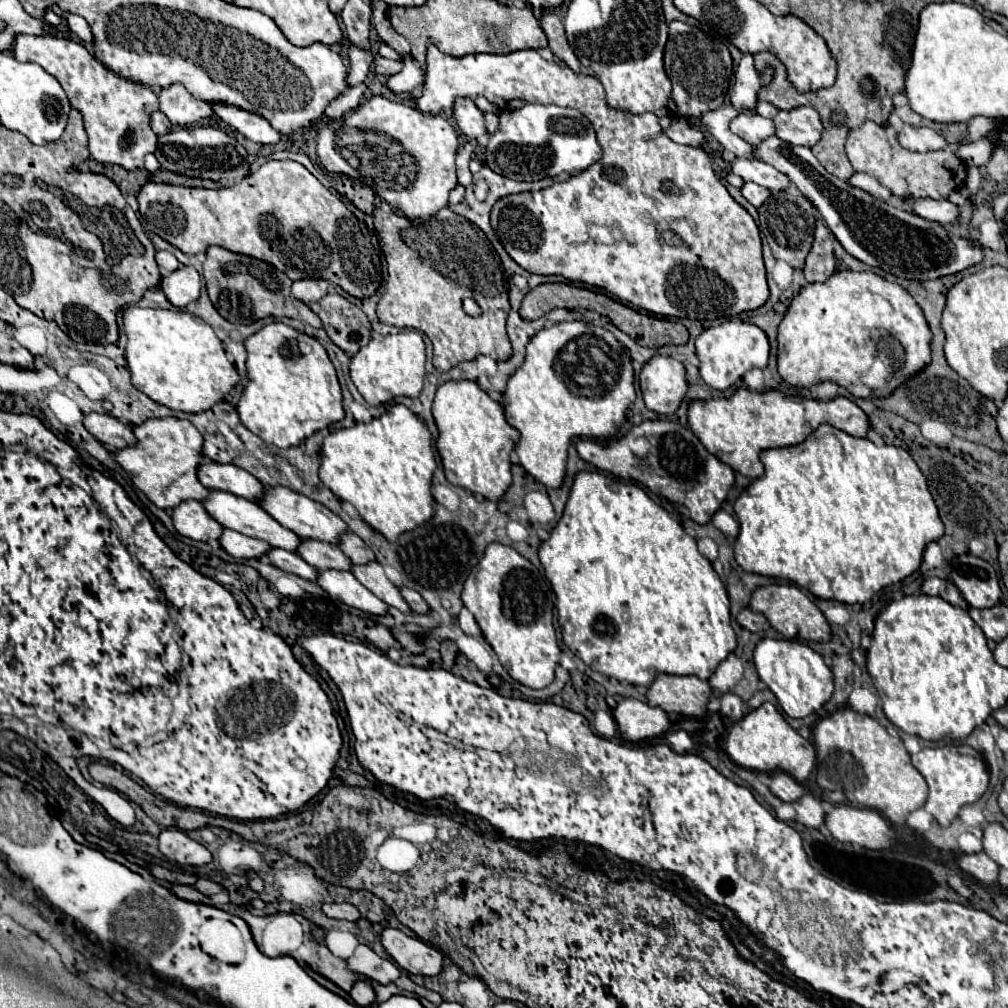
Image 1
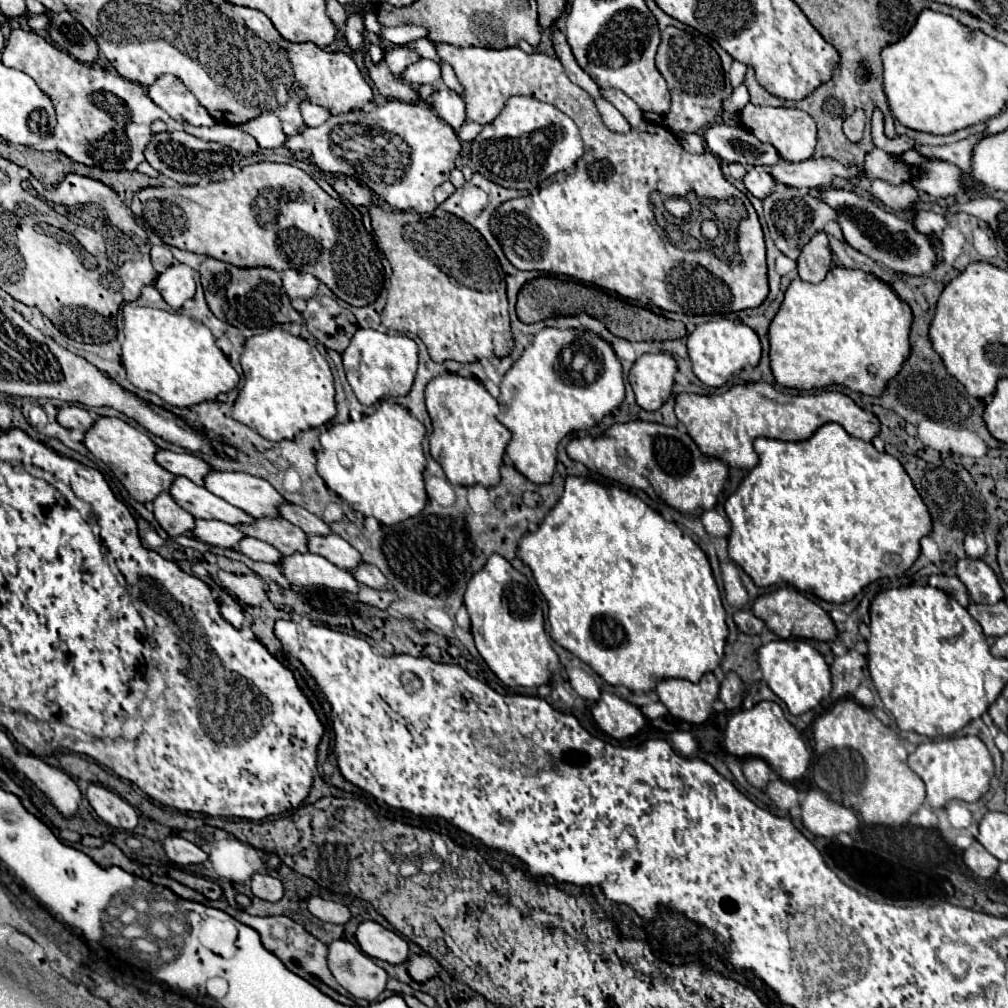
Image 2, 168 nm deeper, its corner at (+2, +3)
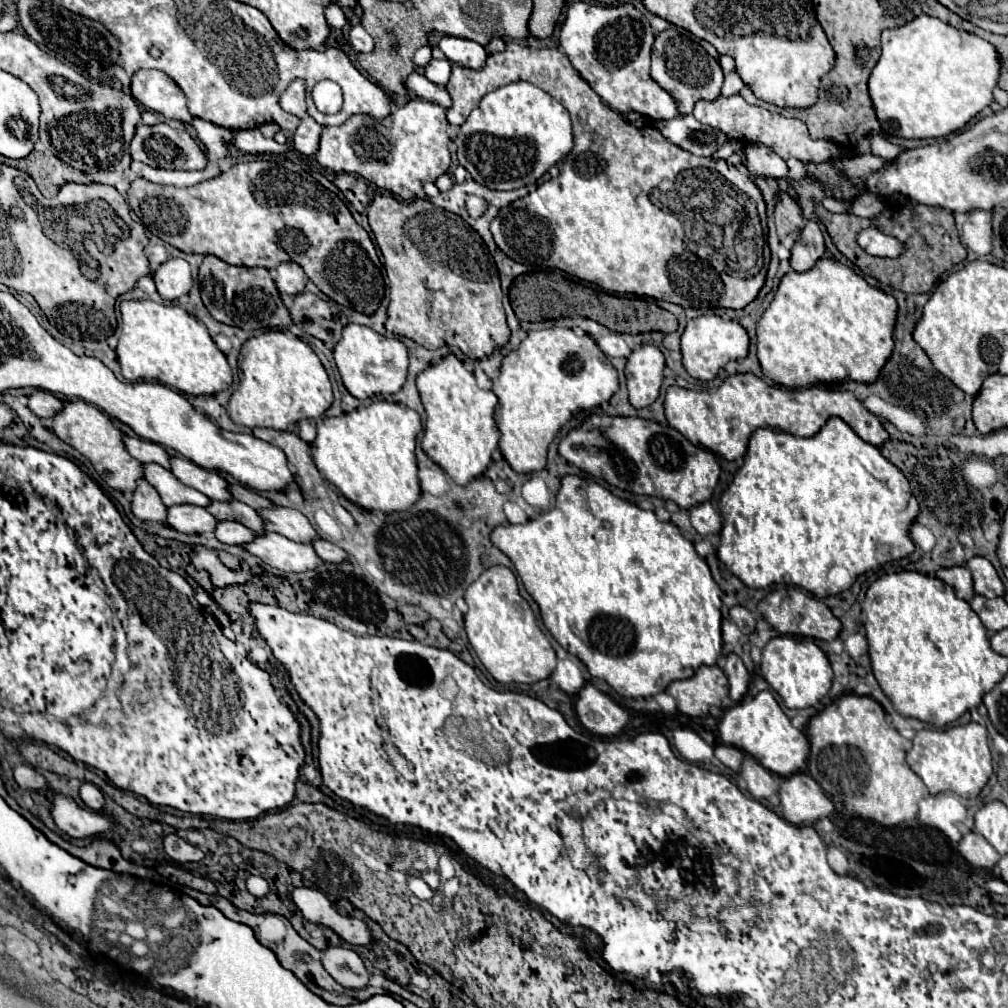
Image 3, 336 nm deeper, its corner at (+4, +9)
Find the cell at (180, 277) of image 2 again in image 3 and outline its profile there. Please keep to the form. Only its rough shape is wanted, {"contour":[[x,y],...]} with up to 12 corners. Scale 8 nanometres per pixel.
{"contour":[[169,258],[153,274],[163,300],[191,290],[191,268]]}

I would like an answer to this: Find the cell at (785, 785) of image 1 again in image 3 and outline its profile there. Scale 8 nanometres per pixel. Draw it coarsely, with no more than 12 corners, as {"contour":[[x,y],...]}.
{"contour":[[715,746],[715,756],[733,772],[741,772],[743,752]]}

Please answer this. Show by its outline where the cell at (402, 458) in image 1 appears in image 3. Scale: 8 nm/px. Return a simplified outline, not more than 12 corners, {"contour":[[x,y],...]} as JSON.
{"contour":[[379,400],[317,424],[311,456],[353,504],[421,496],[415,410]]}

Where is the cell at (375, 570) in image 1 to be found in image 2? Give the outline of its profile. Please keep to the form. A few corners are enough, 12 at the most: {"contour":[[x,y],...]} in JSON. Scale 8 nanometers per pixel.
{"contour":[[307,534],[307,550],[343,570],[361,562],[359,552],[335,534]]}

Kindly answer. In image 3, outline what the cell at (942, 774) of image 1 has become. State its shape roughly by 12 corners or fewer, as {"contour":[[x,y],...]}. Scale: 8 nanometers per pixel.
{"contour":[[981,724],[921,730],[905,756],[929,794],[977,798],[993,773]]}

